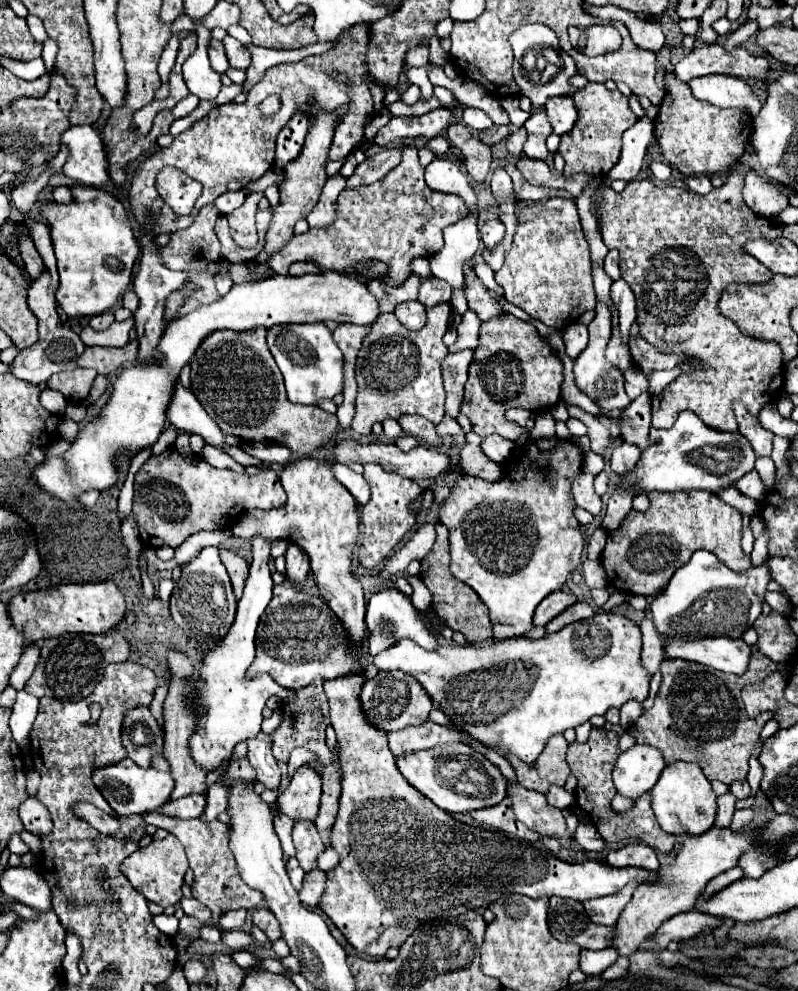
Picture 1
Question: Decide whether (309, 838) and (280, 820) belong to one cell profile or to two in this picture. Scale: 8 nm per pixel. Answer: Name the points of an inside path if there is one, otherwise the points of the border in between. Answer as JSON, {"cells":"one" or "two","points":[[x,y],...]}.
{"cells":"two","points":[[294,820],[294,826],[292,826],[291,834],[294,840],[294,846],[296,847],[295,857]]}

